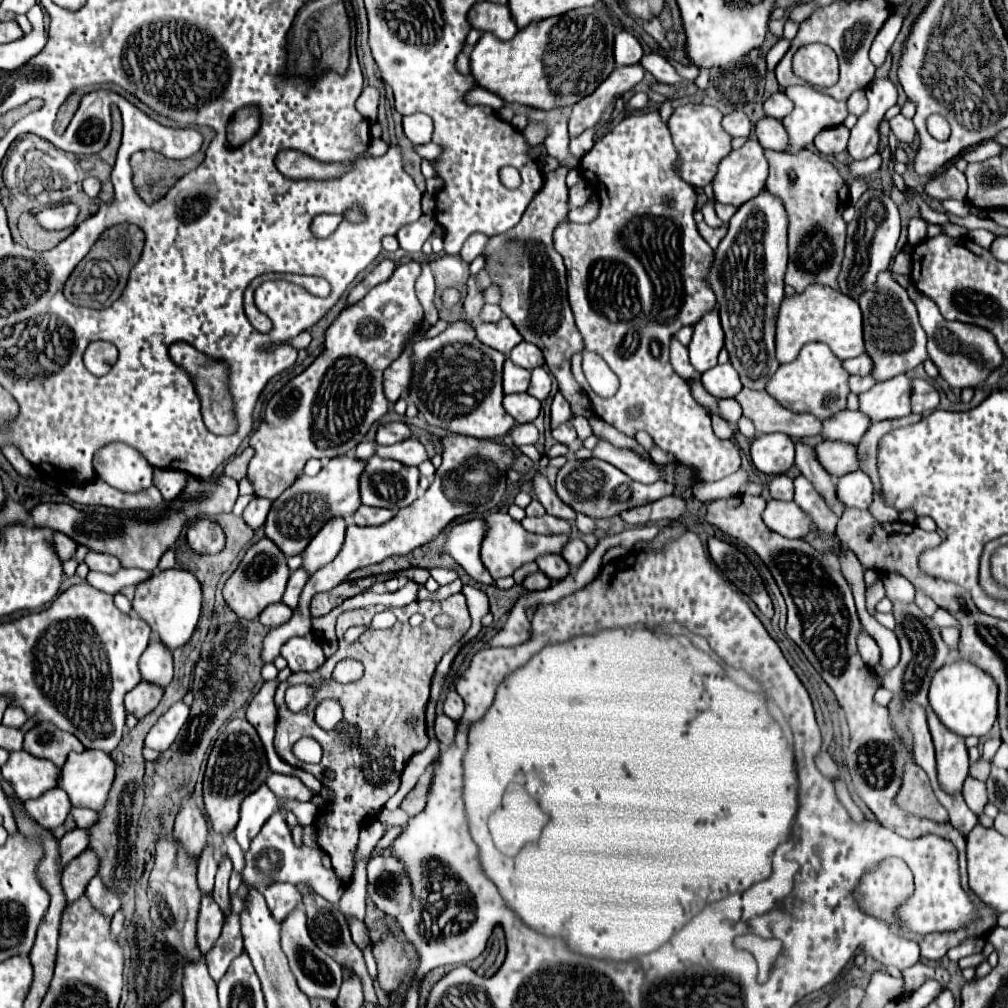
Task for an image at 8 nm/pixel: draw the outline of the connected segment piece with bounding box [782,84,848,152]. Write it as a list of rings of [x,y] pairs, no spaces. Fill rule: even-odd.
[[[800,84],[800,86],[788,86],[784,90],[784,94],[794,102],[794,110],[782,120],[786,132],[790,134],[790,152],[794,150],[800,150],[804,146],[808,146],[814,136],[826,128],[832,128],[832,126],[838,126],[846,120],[848,116],[848,106],[844,100],[836,100],[824,92],[818,92],[814,86],[810,84]]]

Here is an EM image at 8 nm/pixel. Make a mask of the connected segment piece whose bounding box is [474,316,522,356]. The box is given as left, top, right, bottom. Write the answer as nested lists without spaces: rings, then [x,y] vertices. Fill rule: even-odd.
[[[504,316],[504,320],[500,320],[496,324],[484,324],[482,322],[474,330],[476,330],[476,338],[482,344],[486,344],[486,346],[490,346],[490,348],[494,348],[498,352],[502,352],[504,356],[508,356],[510,350],[516,344],[522,342],[522,336],[518,334],[518,330],[514,328],[514,324],[506,316]]]

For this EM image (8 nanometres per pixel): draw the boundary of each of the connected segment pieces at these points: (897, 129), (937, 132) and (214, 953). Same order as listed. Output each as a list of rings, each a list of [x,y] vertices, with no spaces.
[[[898,114],[898,116],[894,116],[894,118],[890,120],[890,128],[892,128],[892,132],[898,136],[898,140],[902,140],[902,142],[912,142],[914,136],[916,136],[916,126],[914,126],[914,122],[912,122],[910,118],[902,116],[902,114]]]
[[[938,114],[931,115],[927,119],[927,129],[929,133],[939,141],[945,141],[949,138],[951,130],[947,120]]]
[[[232,914],[226,924],[224,924],[224,930],[218,938],[218,942],[214,944],[214,948],[206,954],[206,962],[208,962],[208,970],[210,970],[210,976],[214,982],[218,982],[230,962],[244,950],[242,946],[242,936],[240,936],[240,924],[236,920],[236,914]]]

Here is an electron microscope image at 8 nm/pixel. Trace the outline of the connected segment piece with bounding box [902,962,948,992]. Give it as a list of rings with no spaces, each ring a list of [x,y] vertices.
[[[922,962],[906,968],[902,974],[904,974],[904,992],[914,992],[926,980],[940,980],[944,984],[946,978],[948,978],[942,968],[930,968],[930,966],[922,964]]]

